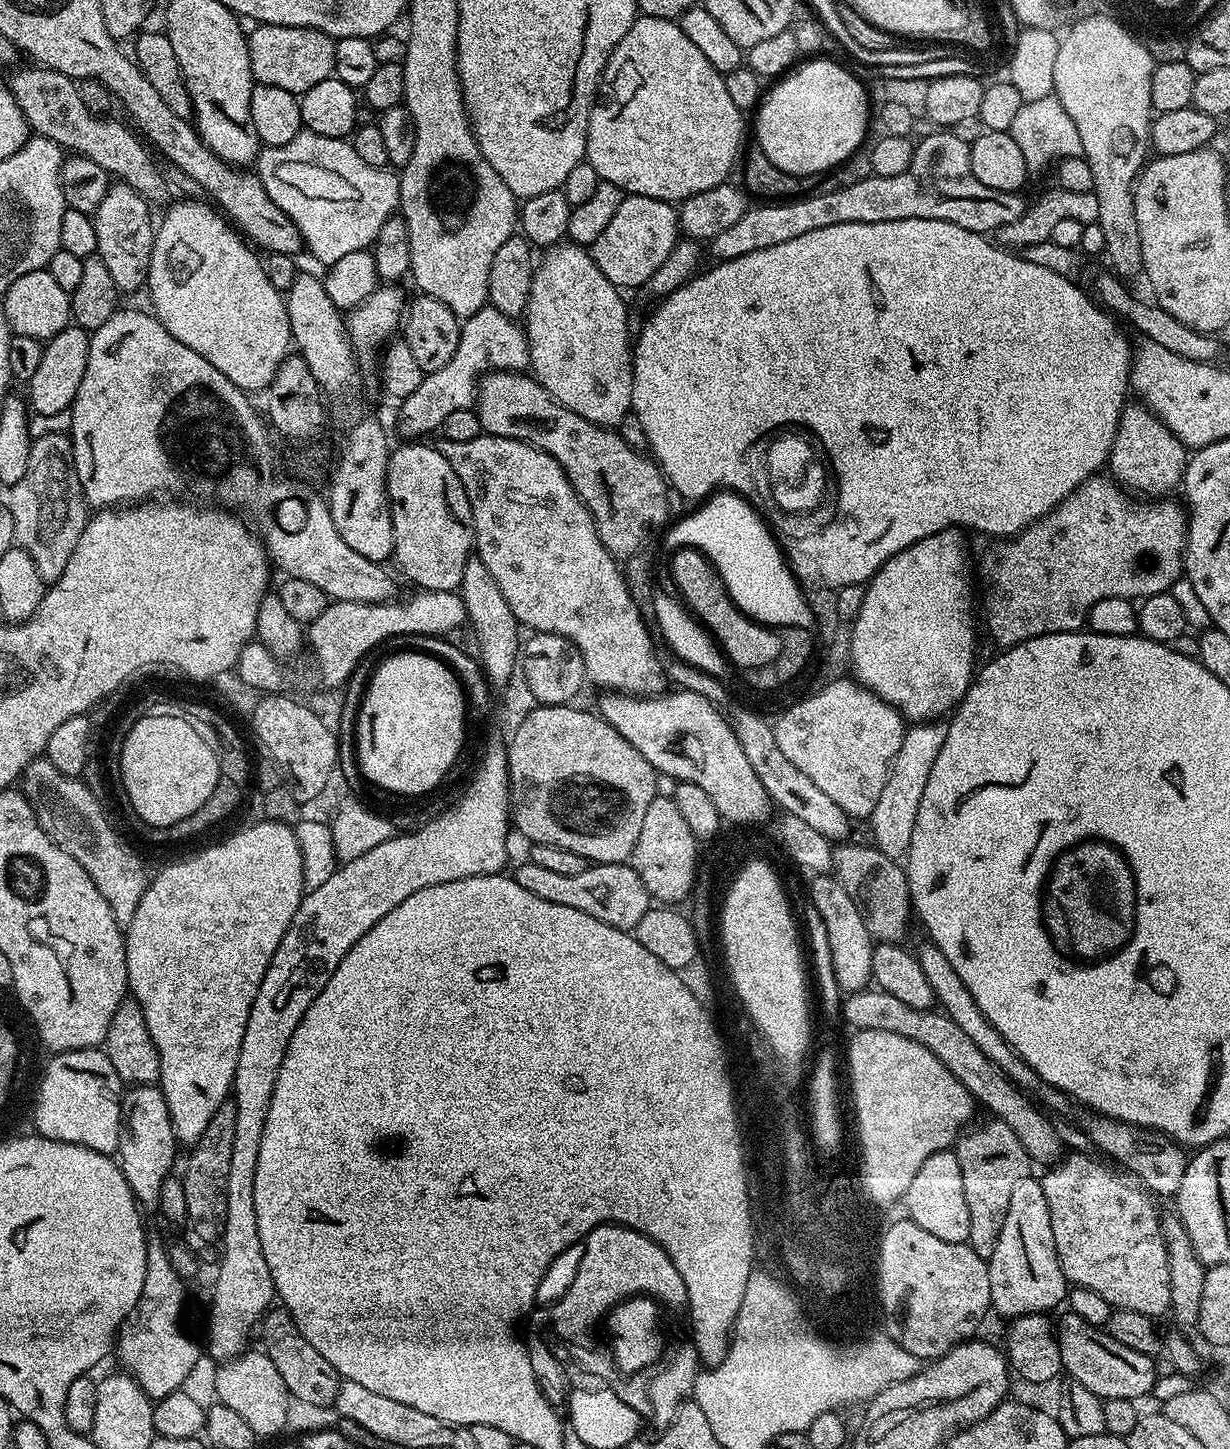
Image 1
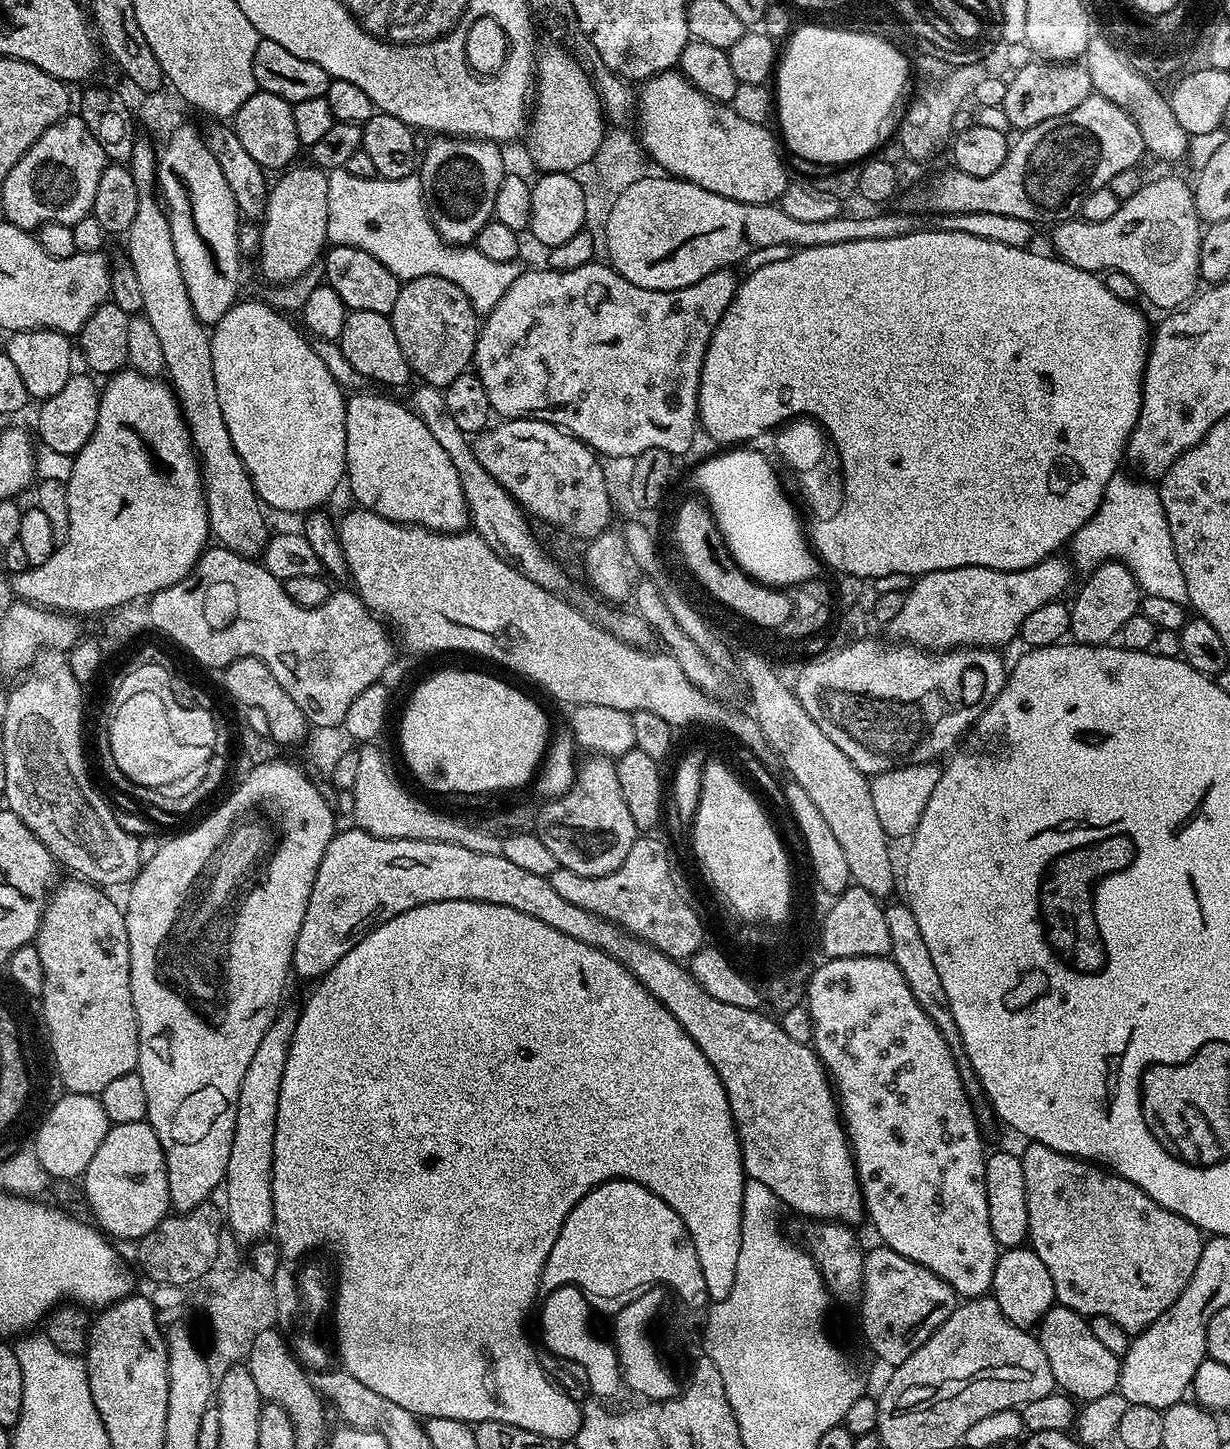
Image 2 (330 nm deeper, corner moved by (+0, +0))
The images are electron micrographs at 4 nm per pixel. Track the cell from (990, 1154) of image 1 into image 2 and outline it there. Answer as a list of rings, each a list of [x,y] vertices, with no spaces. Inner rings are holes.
[[[904,902],[892,905],[889,903],[884,913],[886,927],[890,929],[890,959],[902,970],[902,978],[906,978],[906,986],[910,986],[910,994],[914,994],[918,1006],[926,1010],[926,1014],[949,1042],[955,1041],[958,1037],[958,1026],[954,1022],[954,1014],[946,998],[946,989],[942,987],[942,978],[938,978],[934,958],[930,958],[926,938],[922,938],[922,930],[918,930],[918,918],[914,918],[914,914]]]

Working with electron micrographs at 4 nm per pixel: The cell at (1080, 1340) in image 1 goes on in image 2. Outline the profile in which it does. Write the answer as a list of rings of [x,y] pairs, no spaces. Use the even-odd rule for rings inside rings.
[[[1056,1304],[1040,1319],[1038,1339],[1042,1350],[1046,1350],[1050,1370],[1054,1370],[1057,1389],[1061,1393],[1067,1393],[1073,1401],[1097,1400],[1117,1391],[1121,1357],[1110,1354],[1110,1350],[1106,1350],[1106,1346],[1094,1338],[1094,1330],[1090,1330],[1085,1317],[1066,1306]]]

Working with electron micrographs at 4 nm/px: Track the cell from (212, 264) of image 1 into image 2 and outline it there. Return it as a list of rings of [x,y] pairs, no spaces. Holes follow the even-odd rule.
[[[243,300],[233,304],[230,310],[226,310],[226,314],[222,314],[222,318],[210,332],[212,357],[214,358],[214,386],[218,386],[218,402],[222,406],[222,418],[226,418],[226,430],[230,430],[230,442],[234,442],[234,450],[238,458],[242,458],[246,466],[248,477],[252,479],[252,484],[256,488],[256,495],[269,509],[277,508],[280,512],[300,512],[299,514],[323,509],[324,503],[335,494],[339,484],[341,487],[346,476],[344,466],[346,462],[346,410],[344,409],[346,392],[330,376],[325,363],[315,354],[309,337],[299,327],[296,329],[288,321],[291,319],[287,315],[281,314],[272,307],[271,303],[264,301],[263,304],[260,300]]]

